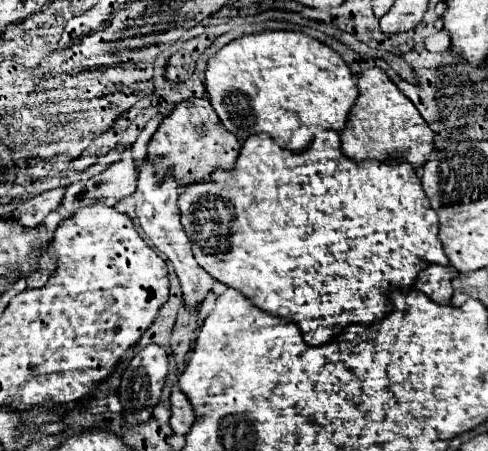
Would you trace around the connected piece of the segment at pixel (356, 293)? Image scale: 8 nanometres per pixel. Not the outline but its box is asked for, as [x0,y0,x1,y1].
[179,129,449,345]

